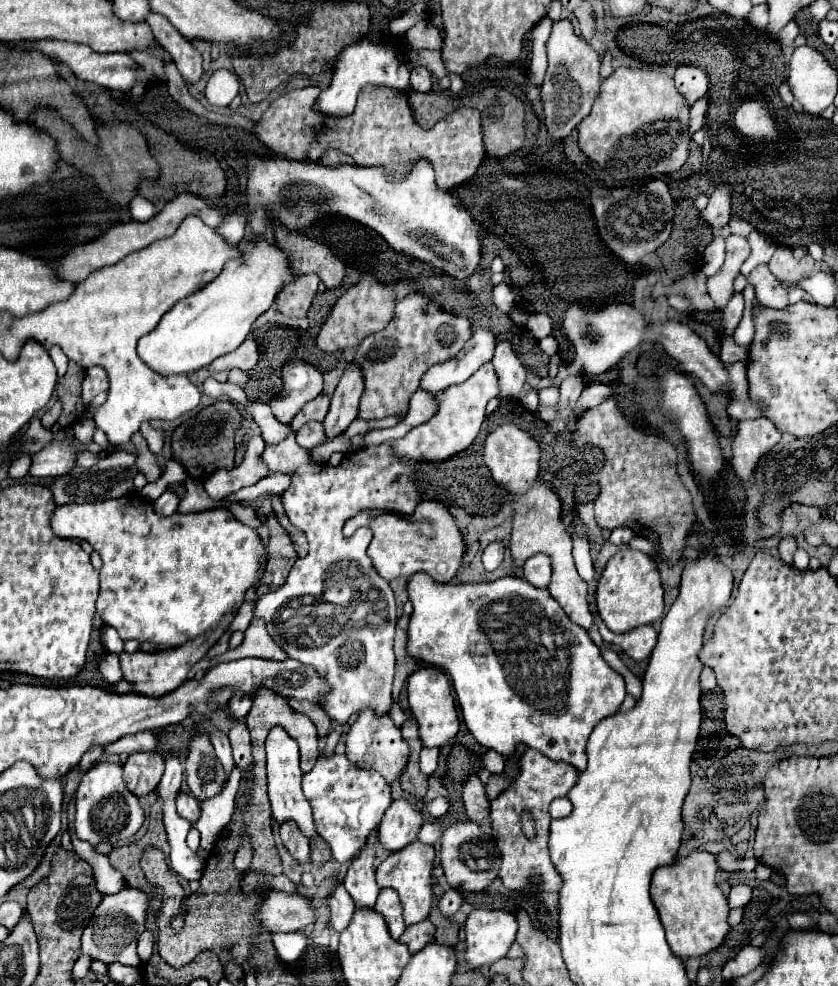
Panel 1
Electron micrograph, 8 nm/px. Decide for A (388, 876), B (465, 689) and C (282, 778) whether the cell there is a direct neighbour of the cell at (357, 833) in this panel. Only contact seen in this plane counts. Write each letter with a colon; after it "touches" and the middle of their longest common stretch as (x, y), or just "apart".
A: apart
B: apart
C: touches (309, 804)

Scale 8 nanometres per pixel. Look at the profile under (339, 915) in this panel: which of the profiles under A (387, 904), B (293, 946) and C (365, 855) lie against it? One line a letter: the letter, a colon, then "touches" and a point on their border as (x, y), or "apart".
A: apart
B: apart
C: touches (350, 895)

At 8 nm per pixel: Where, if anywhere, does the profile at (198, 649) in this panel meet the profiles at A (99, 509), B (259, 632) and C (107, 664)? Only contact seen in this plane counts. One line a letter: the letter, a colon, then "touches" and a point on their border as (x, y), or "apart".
A: touches (202, 634)
B: touches (194, 664)
C: touches (120, 666)

